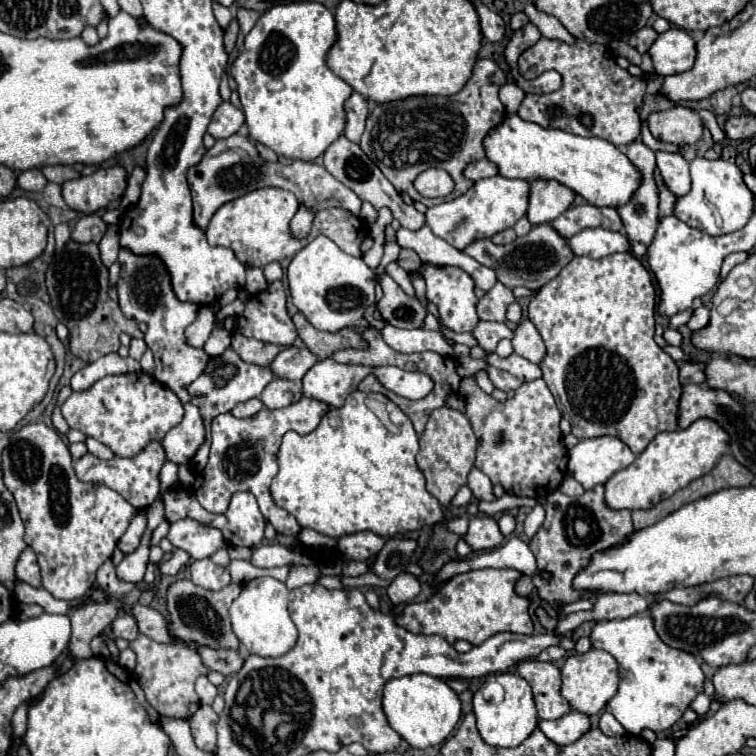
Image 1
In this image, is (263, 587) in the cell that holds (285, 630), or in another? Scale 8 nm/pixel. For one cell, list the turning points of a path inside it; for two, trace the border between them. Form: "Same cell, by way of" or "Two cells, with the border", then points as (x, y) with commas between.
Same cell, by way of (283, 621)

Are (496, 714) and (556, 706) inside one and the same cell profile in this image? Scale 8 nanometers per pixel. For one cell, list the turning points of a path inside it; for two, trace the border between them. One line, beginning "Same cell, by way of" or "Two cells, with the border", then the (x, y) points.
Two cells, with the border (514, 670), (519, 675), (521, 675), (523, 679), (526, 679), (526, 682), (529, 683), (529, 685), (532, 687), (533, 697), (535, 700), (539, 721)

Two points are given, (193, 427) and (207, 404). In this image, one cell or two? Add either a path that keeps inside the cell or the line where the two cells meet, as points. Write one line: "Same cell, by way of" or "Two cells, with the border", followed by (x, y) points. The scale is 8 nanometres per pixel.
Two cells, with the border (190, 402), (201, 412), (203, 425), (206, 429), (204, 443), (197, 449), (196, 455), (193, 455), (190, 464)

